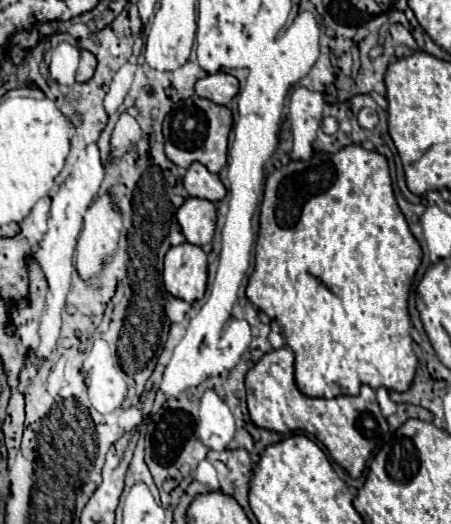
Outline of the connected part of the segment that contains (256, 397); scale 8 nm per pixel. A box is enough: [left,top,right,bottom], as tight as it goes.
[245,346,387,478]

